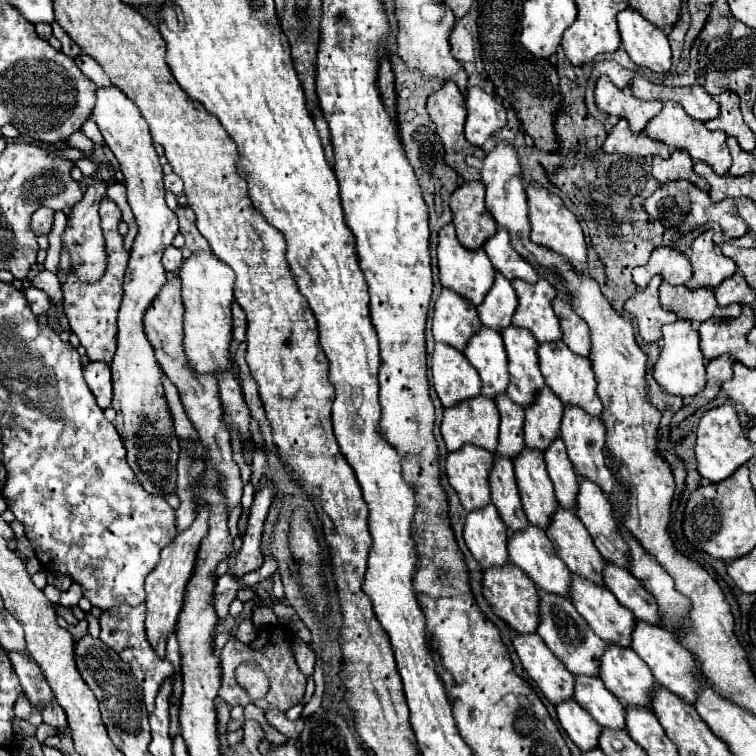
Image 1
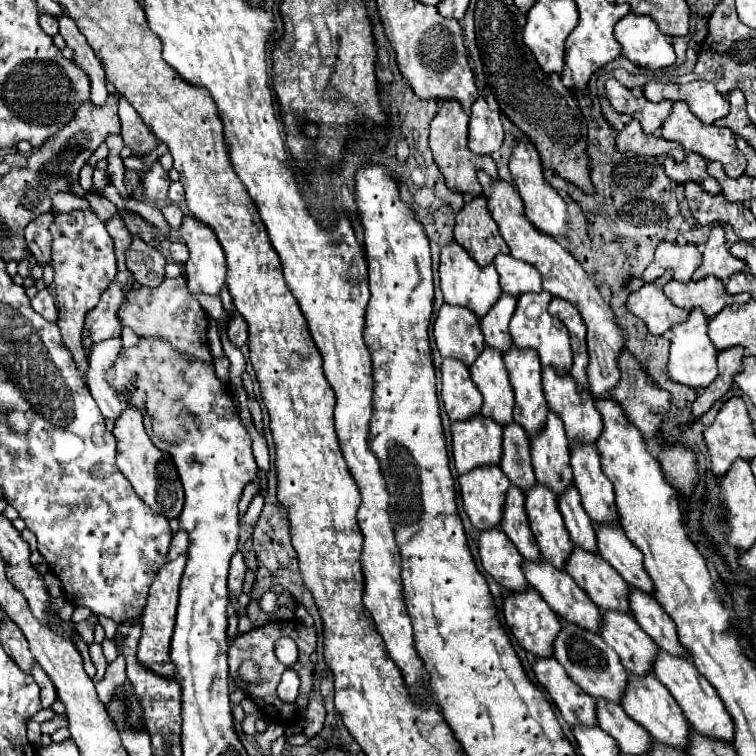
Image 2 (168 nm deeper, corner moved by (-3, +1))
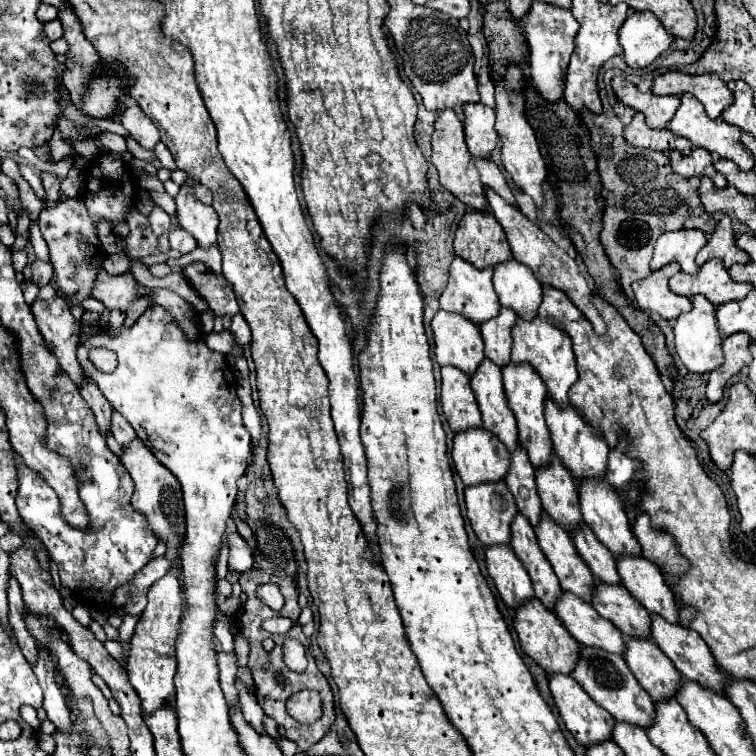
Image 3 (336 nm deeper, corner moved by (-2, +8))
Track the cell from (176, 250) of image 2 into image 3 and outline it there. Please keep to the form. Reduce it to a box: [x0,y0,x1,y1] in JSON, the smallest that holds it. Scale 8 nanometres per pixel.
[170,227,198,255]

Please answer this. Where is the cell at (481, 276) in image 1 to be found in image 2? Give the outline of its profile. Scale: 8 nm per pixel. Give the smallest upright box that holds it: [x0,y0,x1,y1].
[439,242,501,318]

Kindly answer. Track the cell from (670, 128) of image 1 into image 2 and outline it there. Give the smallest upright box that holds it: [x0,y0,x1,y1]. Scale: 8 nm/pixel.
[661,102,747,178]

